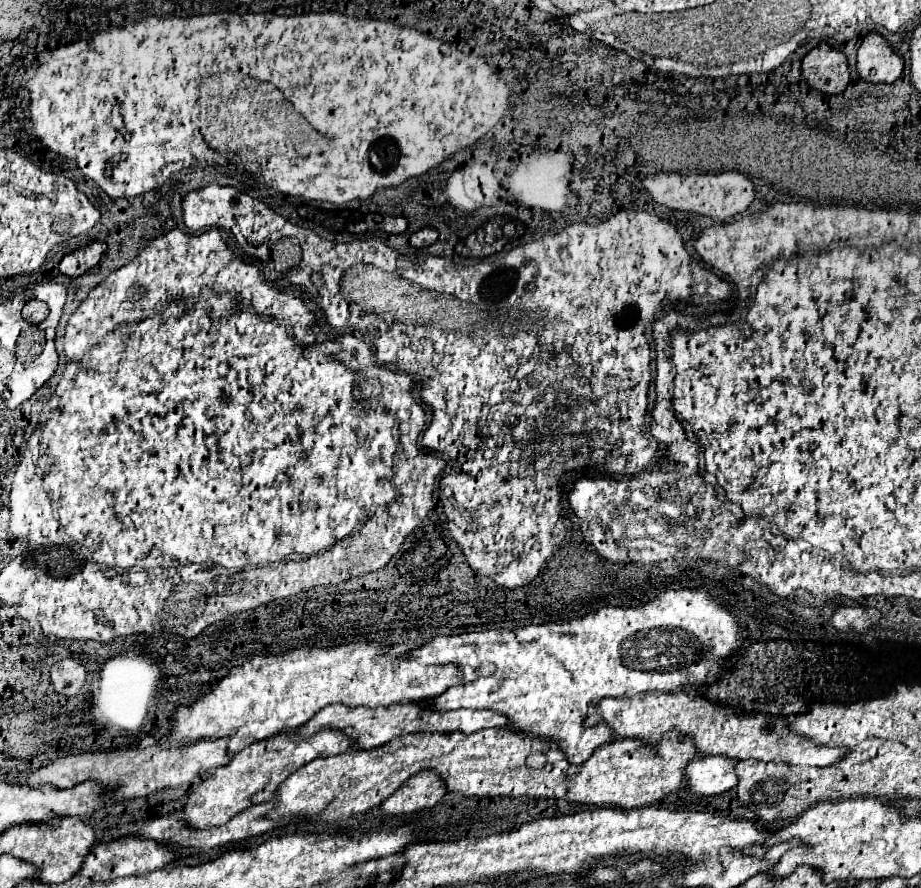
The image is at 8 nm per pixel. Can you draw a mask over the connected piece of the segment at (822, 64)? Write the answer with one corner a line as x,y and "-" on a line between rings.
810,51
802,59
802,77
820,93
842,93
848,85
848,61
838,51

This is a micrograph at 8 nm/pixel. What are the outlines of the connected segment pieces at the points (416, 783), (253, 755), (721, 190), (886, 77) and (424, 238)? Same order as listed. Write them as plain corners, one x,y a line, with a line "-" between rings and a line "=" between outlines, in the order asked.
422,773
422,777
414,777
406,789
392,793
380,809
384,815
408,815
434,807
442,797
444,793
442,785
438,785
438,777
434,777
434,773
=
322,729
318,731
318,735
314,733
308,739
290,737
290,733
278,733
278,737
258,741
234,755
234,759
228,765
218,767
212,777
204,779
196,787
196,791
186,797
186,803
182,807
184,823
190,829
198,831
214,829
214,825
224,825
224,821
230,821
232,815
244,811
246,807
272,801
274,789
306,763
318,757
340,755
346,749
350,749
350,739
336,733
336,729
=
726,171
720,175
678,175
678,173
658,173
644,179
644,187
650,195
672,209
690,211
698,215
708,215
714,219
730,219
736,213
742,213
754,199
752,181
736,171
=
868,33
858,47
856,67
864,81
894,83
904,69
904,61
890,49
880,33
=
424,227
410,237
410,245
416,249
424,249
424,247
430,247
436,239
438,239
438,231
432,227

